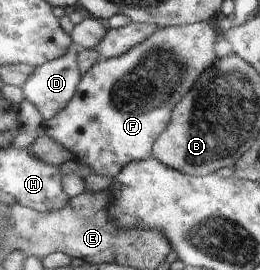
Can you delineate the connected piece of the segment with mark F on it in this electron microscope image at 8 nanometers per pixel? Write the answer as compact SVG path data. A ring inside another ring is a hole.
M207 22L168 25L154 32L150 38L146 38L144 44L136 46L124 56L99 62L85 74L77 96L74 96L66 110L46 122L48 136L70 148L76 154L75 159L87 164L95 174L110 176L115 180L130 162L151 157L154 143L167 130L176 104L218 57L214 50L216 42L217 34Z

